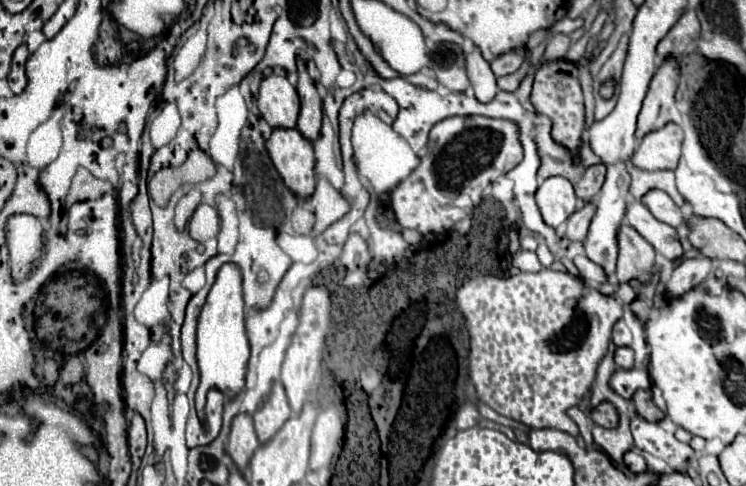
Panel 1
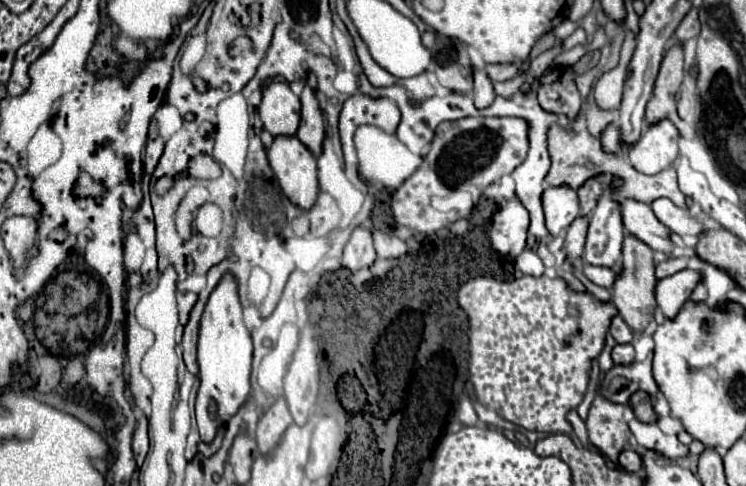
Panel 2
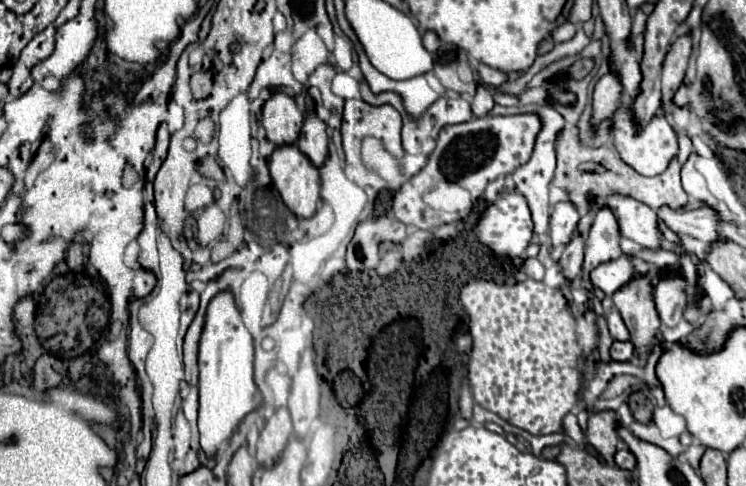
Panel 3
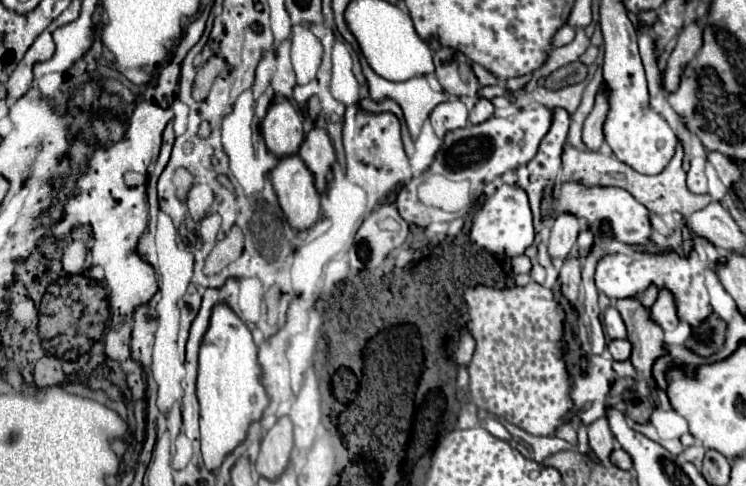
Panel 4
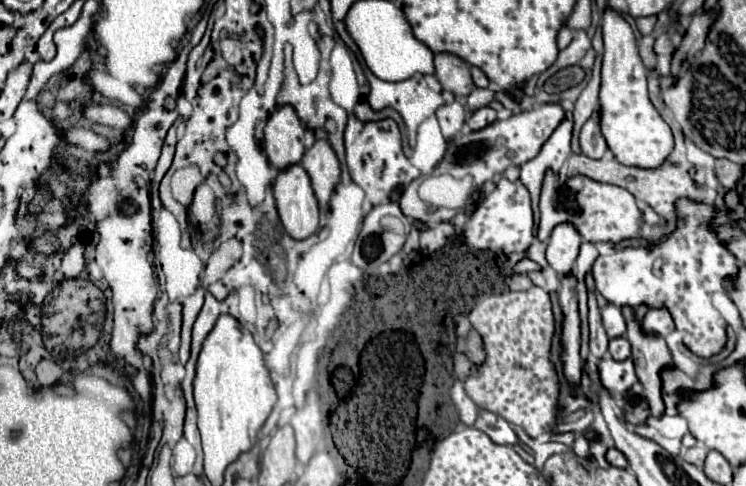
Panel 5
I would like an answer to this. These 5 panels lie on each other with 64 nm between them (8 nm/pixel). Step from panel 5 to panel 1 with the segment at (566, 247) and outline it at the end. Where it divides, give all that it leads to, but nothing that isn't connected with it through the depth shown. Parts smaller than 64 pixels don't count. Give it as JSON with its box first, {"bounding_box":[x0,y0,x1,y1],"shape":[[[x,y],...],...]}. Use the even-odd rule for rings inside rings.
{"bounding_box":[536,176,576,226],"shape":[[[562,176],[548,178],[536,192],[536,204],[548,226],[564,224],[576,212],[576,194],[572,182]]]}

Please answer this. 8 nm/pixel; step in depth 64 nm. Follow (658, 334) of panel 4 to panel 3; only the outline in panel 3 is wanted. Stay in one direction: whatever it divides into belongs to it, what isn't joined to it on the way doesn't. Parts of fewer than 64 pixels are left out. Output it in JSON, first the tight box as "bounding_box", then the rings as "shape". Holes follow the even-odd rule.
{"bounding_box":[612,278,660,358],"shape":[[[648,278],[632,280],[612,296],[612,302],[622,314],[622,320],[630,332],[630,342],[634,344],[636,358],[648,358],[652,344],[660,334],[660,320],[654,308],[652,286]],[[642,346],[646,352],[638,354]]]}

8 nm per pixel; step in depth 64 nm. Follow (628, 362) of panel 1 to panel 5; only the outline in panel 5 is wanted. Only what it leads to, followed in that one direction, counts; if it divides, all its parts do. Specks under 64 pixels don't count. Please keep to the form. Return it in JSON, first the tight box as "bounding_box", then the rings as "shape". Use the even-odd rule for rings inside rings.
{"bounding_box":[608,336,630,360],"shape":[[[624,336],[612,338],[610,346],[608,346],[608,352],[614,360],[626,360],[626,358],[630,358],[630,342]]]}

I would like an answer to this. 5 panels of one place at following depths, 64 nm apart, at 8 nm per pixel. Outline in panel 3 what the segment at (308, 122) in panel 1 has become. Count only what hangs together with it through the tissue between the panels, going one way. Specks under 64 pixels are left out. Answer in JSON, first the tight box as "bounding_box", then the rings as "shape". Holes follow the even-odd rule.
{"bounding_box":[298,96,330,168],"shape":[[[306,96],[306,108],[308,108],[308,120],[304,122],[302,134],[298,138],[298,148],[308,156],[308,160],[320,168],[320,164],[324,164],[324,160],[330,154],[330,140],[326,134],[326,124],[322,120],[318,120],[316,114],[310,112],[310,98]]]}

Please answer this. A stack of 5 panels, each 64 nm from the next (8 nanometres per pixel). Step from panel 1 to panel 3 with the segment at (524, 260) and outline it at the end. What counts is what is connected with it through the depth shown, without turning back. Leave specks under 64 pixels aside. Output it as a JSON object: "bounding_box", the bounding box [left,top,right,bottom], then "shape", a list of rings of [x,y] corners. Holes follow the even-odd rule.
{"bounding_box":[524,258,544,280],"shape":[[[528,258],[524,270],[526,270],[526,274],[528,274],[530,278],[534,278],[534,280],[544,280],[544,266],[542,266],[536,258],[532,258],[532,260]]]}

